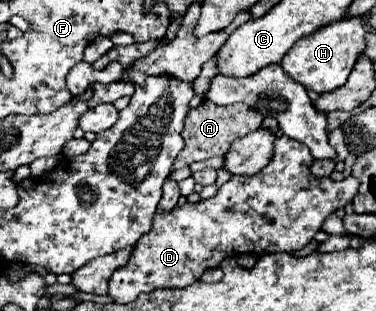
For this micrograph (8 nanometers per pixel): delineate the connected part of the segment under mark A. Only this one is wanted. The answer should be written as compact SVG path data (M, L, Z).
M204 103L200 107L192 109L188 113L188 119L186 119L186 125L184 125L184 131L182 131L186 145L180 151L180 155L176 157L174 169L182 169L182 167L194 163L194 161L204 161L204 159L210 159L214 155L228 153L230 145L236 139L248 135L250 131L258 129L260 125L262 125L262 115L256 113L250 107L232 107L232 105L220 107L216 103Z

